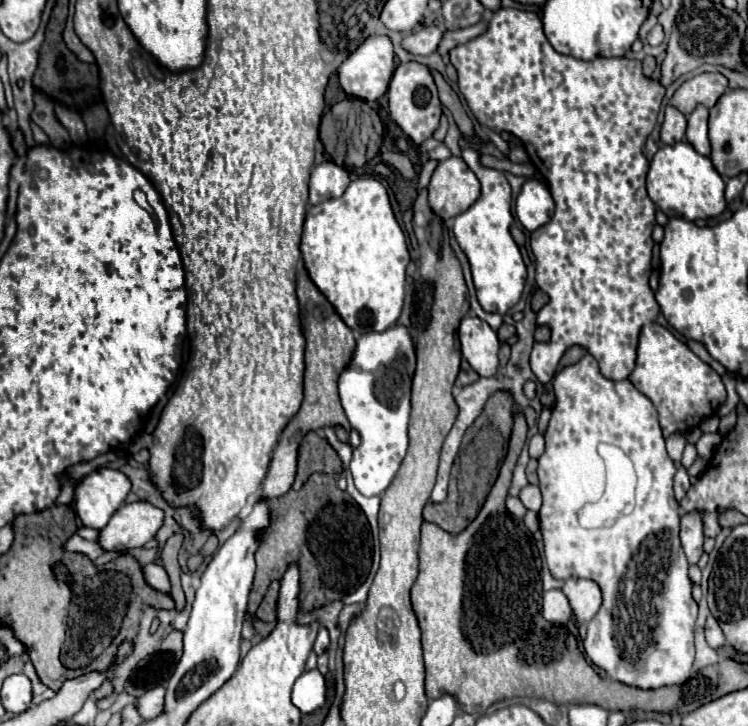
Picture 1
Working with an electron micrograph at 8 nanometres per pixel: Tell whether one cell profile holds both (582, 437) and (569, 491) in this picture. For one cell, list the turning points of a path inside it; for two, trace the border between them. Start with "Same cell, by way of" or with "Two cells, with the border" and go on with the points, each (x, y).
Same cell, by way of (579, 453)

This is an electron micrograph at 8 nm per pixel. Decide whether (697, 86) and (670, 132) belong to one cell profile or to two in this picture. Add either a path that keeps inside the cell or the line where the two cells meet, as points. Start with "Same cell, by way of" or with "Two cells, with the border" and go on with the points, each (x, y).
Two cells, with the border (666, 104), (674, 106), (675, 108), (677, 108), (677, 110), (679, 110), (679, 112), (682, 112), (686, 117), (688, 117)

